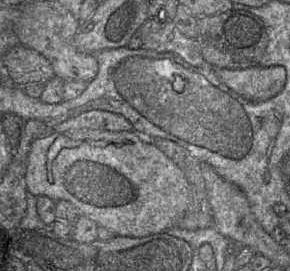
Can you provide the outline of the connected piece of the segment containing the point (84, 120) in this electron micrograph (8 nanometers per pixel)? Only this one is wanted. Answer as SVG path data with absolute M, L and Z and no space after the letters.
M101 110L82 113L68 119L53 128L53 131L64 133L80 129L95 129L104 131L132 131L132 124L122 115Z

